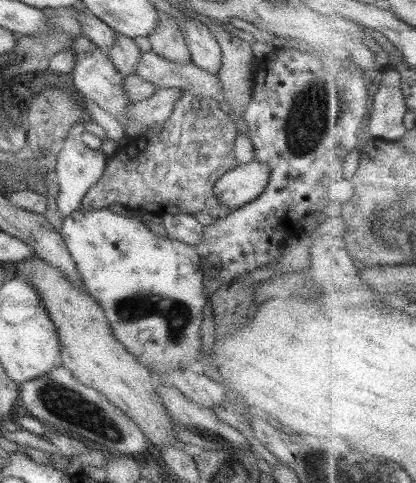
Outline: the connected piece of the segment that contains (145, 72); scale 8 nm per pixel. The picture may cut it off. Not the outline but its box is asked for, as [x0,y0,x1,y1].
[132,50,226,103]

